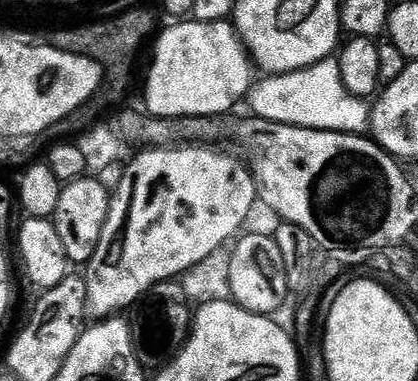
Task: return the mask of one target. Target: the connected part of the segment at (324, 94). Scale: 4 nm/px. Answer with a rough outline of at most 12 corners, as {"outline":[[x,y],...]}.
{"outline":[[333,57],[266,76],[245,103],[257,119],[360,135],[370,104]]}

